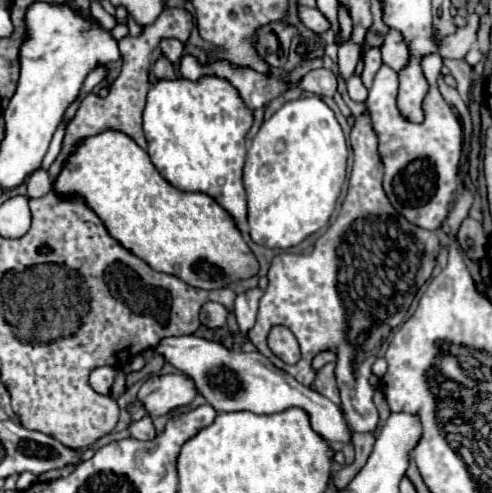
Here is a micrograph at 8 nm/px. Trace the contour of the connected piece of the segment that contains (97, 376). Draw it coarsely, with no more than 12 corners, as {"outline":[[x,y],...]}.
{"outline":[[98,367],[90,385],[100,395],[110,395],[116,369]]}

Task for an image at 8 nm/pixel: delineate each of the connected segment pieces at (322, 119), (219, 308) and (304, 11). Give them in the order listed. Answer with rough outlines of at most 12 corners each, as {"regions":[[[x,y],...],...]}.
{"regions":[[[318,95],[286,101],[246,153],[252,241],[328,223],[348,147]],[[216,301],[202,305],[200,323],[216,329],[226,323],[228,311]],[[300,7],[306,29],[318,35],[330,21],[318,9]]]}

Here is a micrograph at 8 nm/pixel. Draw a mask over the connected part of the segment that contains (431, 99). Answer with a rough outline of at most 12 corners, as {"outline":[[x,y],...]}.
{"outline":[[420,61],[424,121],[382,65],[368,109],[384,193],[412,225],[442,227],[460,191],[462,127]]}

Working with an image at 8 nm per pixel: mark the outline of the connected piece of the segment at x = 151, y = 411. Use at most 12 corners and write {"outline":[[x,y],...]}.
{"outline":[[152,375],[138,403],[154,419],[188,405],[196,395],[188,377]]}

